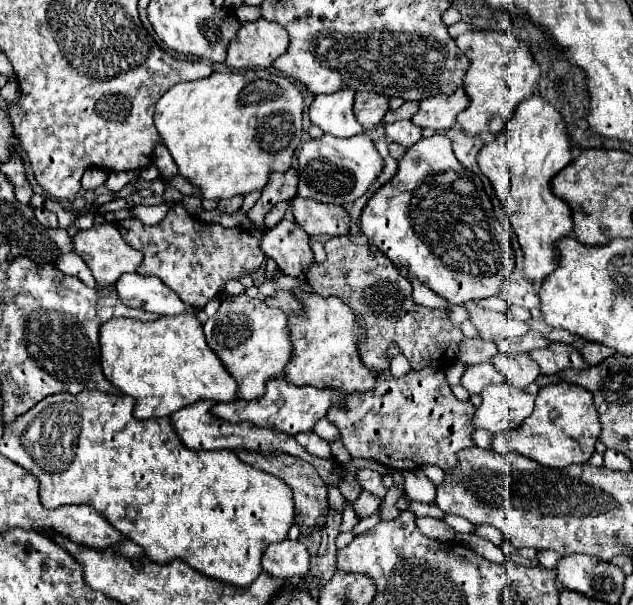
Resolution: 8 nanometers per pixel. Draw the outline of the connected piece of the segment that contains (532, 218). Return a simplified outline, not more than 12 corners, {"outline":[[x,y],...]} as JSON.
{"outline":[[535,93],[479,151],[507,209],[523,275],[559,267],[571,209],[551,179],[571,163],[565,123]]}

